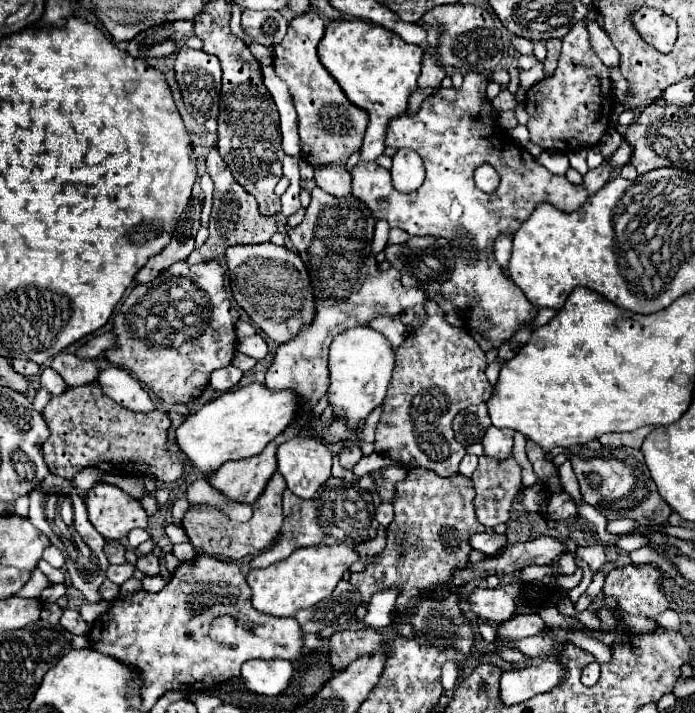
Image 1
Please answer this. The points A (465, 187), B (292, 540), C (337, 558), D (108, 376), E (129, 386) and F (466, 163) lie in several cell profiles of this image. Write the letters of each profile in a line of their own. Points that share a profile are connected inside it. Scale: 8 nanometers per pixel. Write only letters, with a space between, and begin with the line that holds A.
A F
B
C
D E

